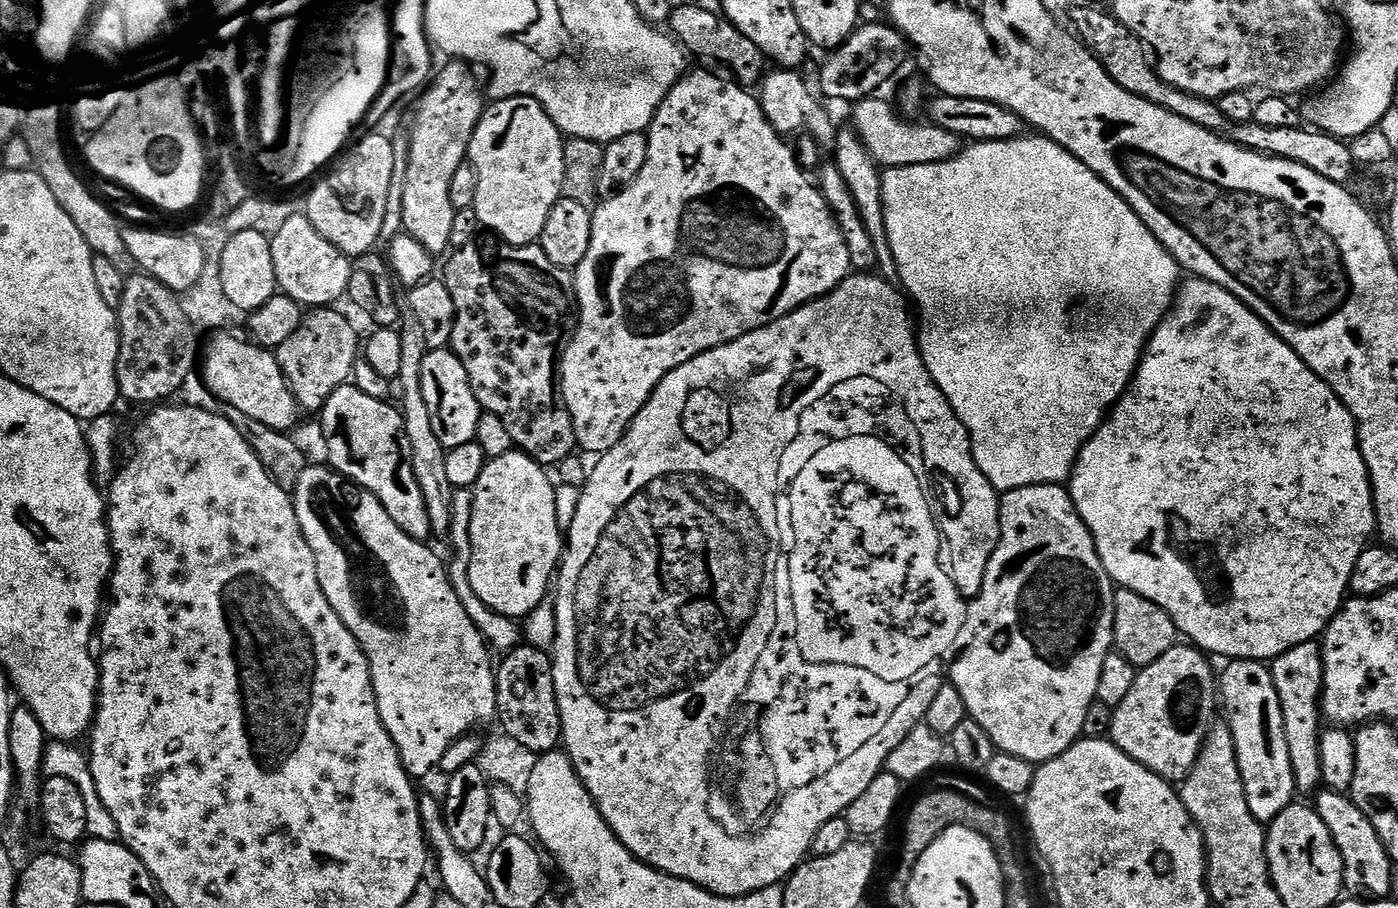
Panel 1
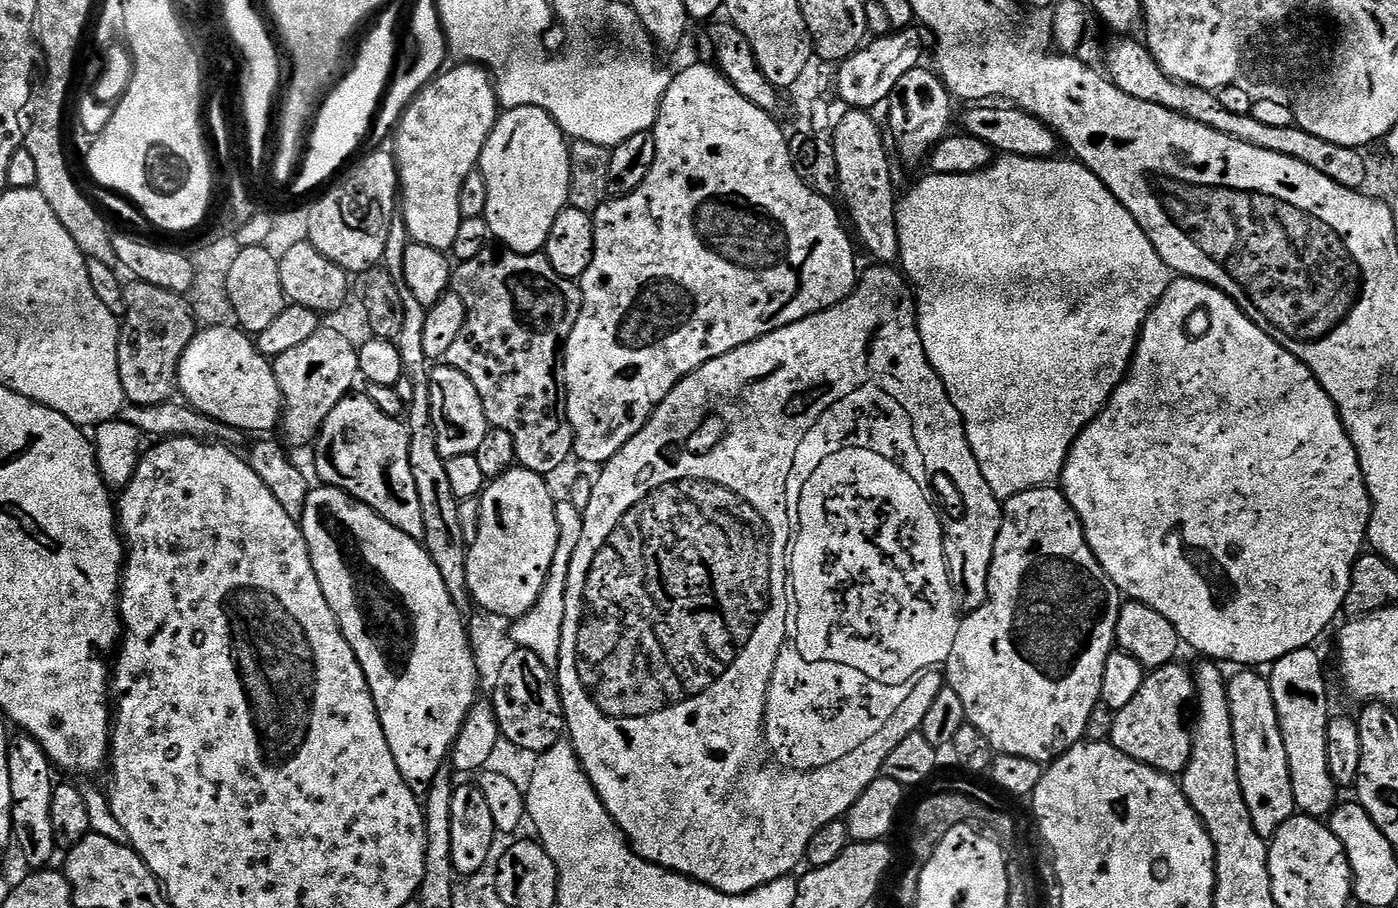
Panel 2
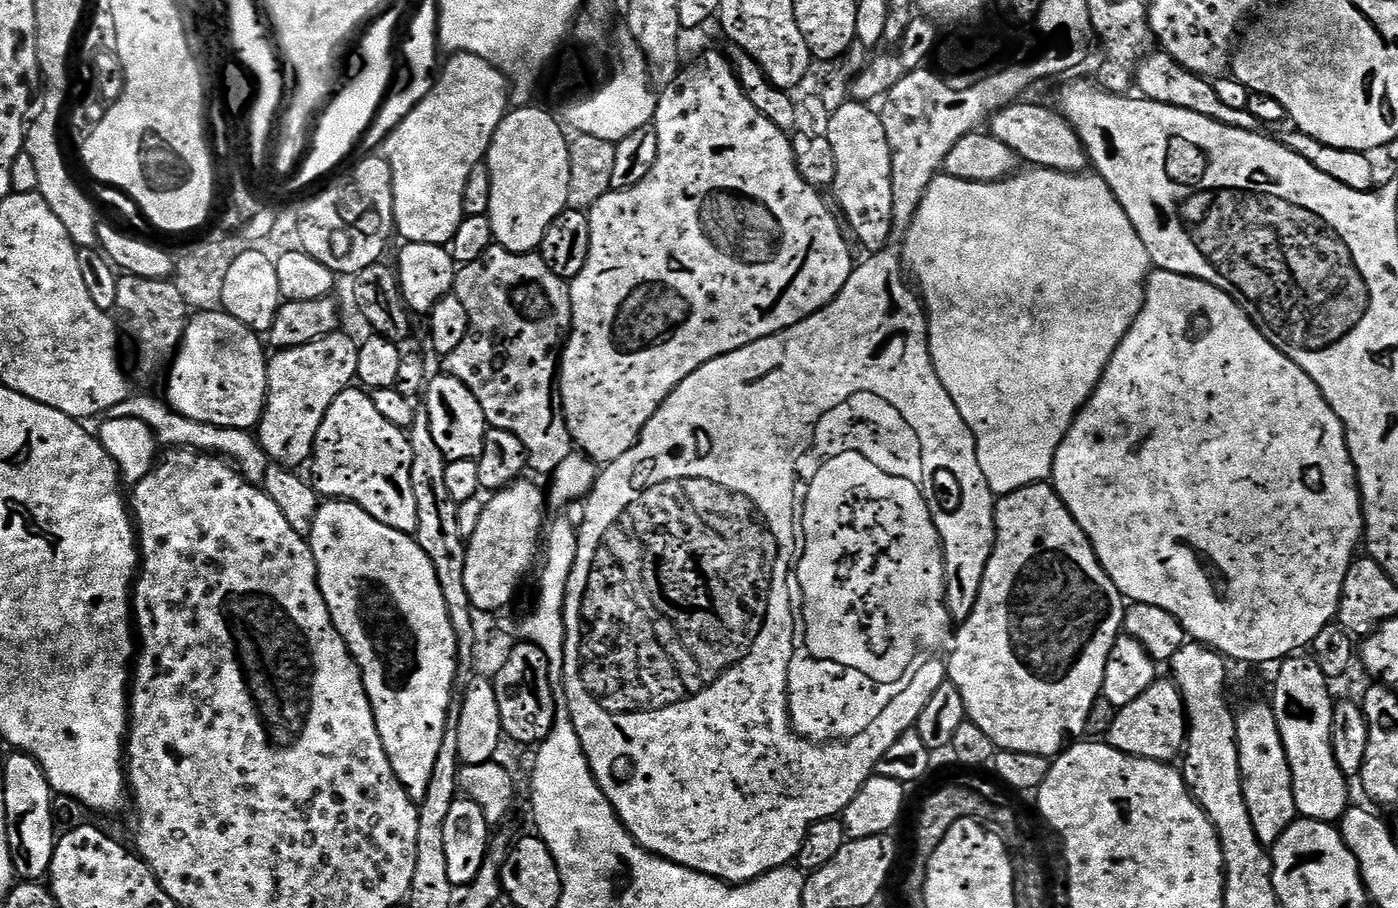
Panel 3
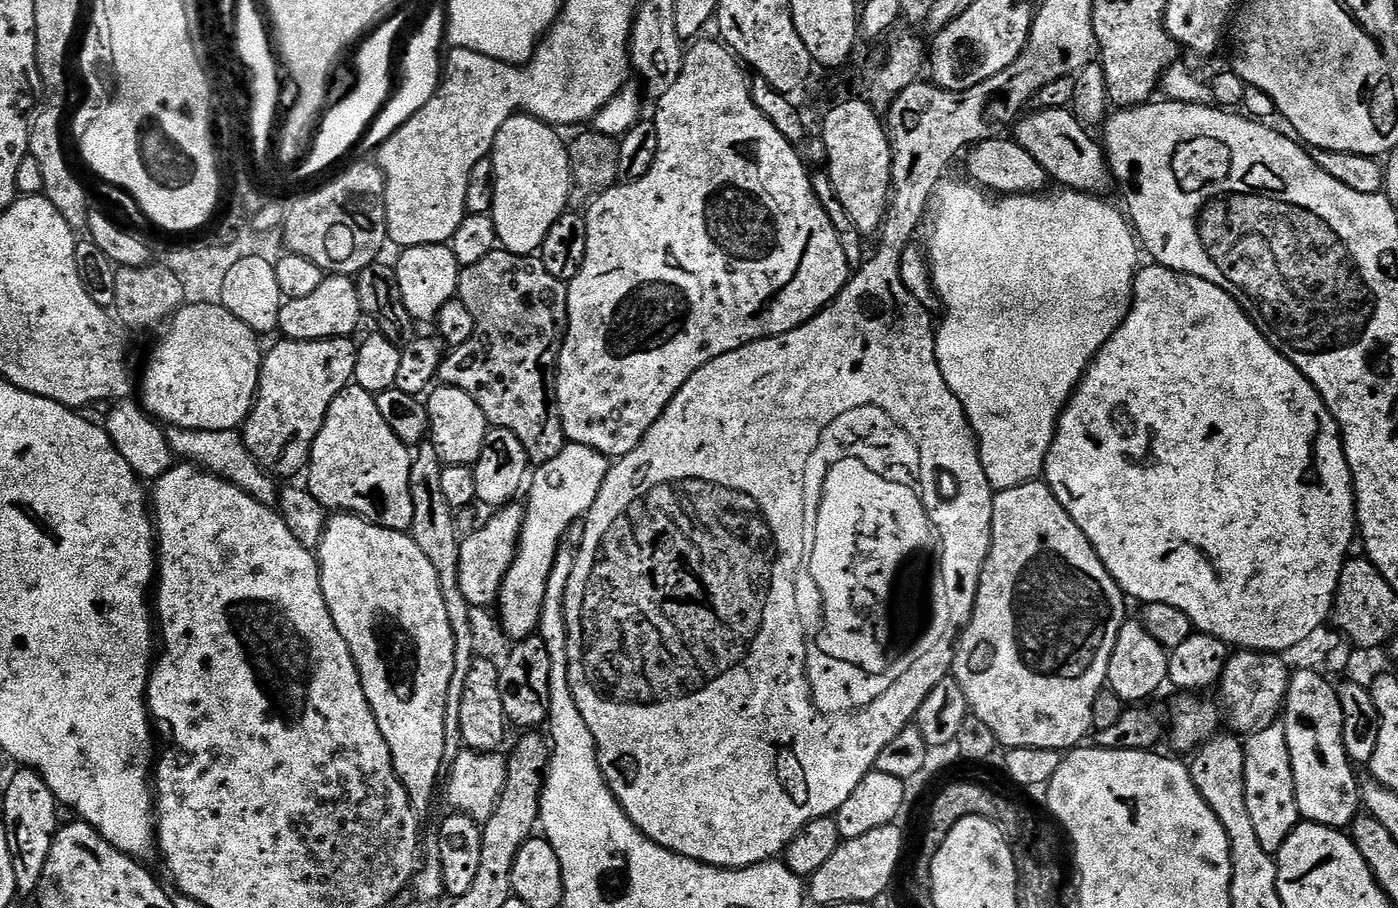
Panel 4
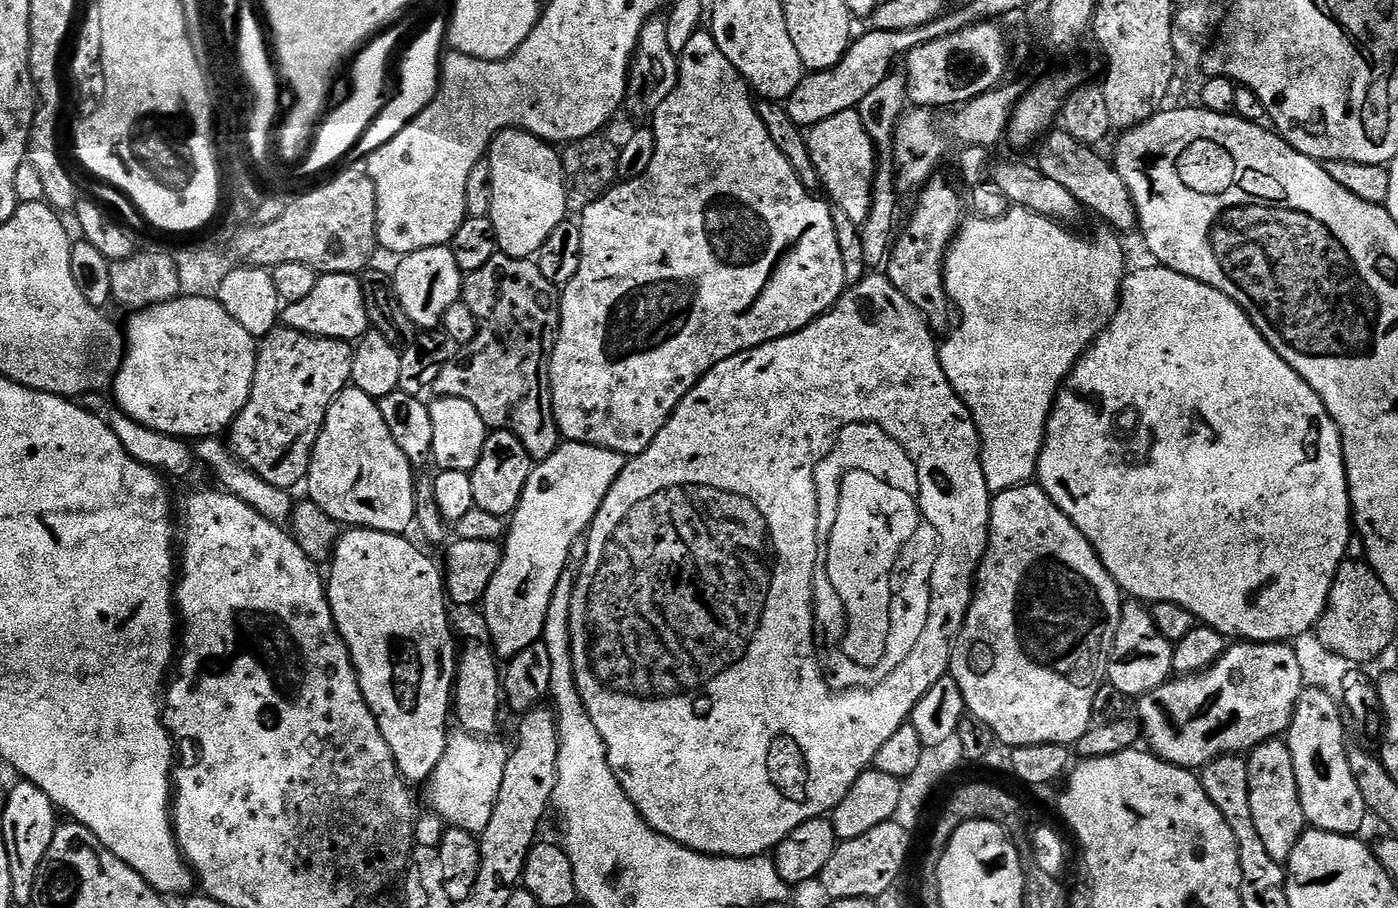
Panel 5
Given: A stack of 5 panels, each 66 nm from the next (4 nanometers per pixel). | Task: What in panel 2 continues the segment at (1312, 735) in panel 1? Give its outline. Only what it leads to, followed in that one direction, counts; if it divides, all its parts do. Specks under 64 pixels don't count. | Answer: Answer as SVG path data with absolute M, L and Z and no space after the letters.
M1309 646L1286 654L1271 665L1272 676L1267 677L1267 682L1274 694L1274 706L1278 714L1278 726L1282 730L1282 742L1286 746L1296 807L1303 815L1324 818L1338 803L1338 785L1330 774L1330 762L1326 758L1330 719L1328 688L1324 685L1324 668L1320 665L1320 656L1316 650Z

